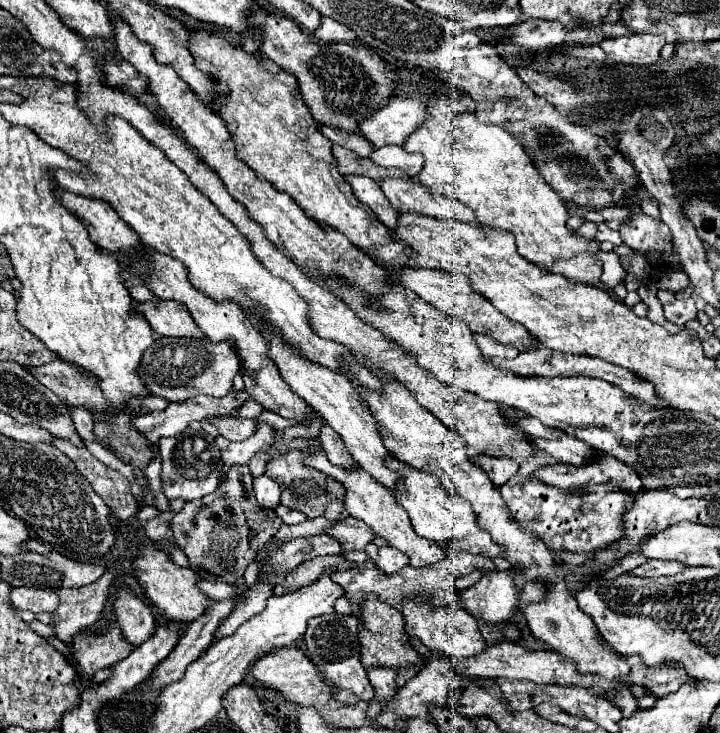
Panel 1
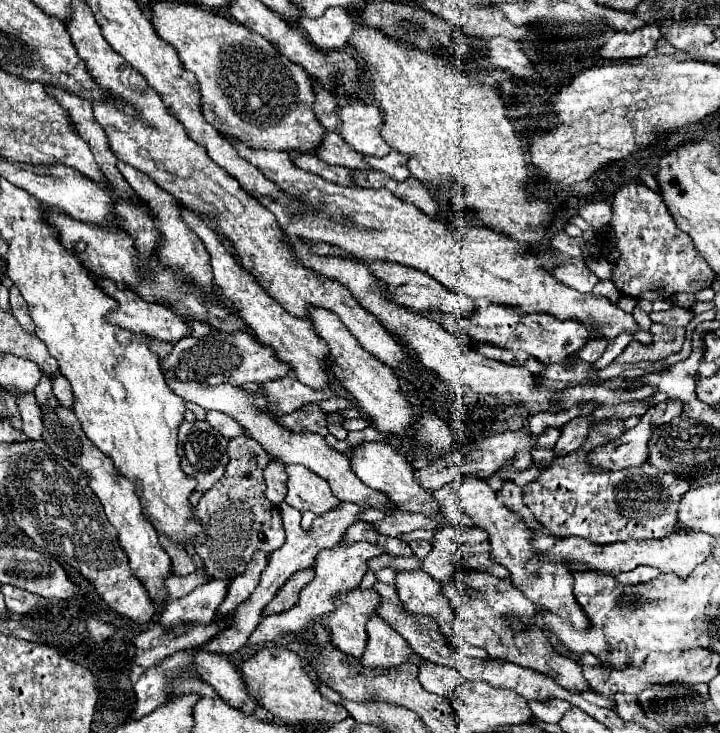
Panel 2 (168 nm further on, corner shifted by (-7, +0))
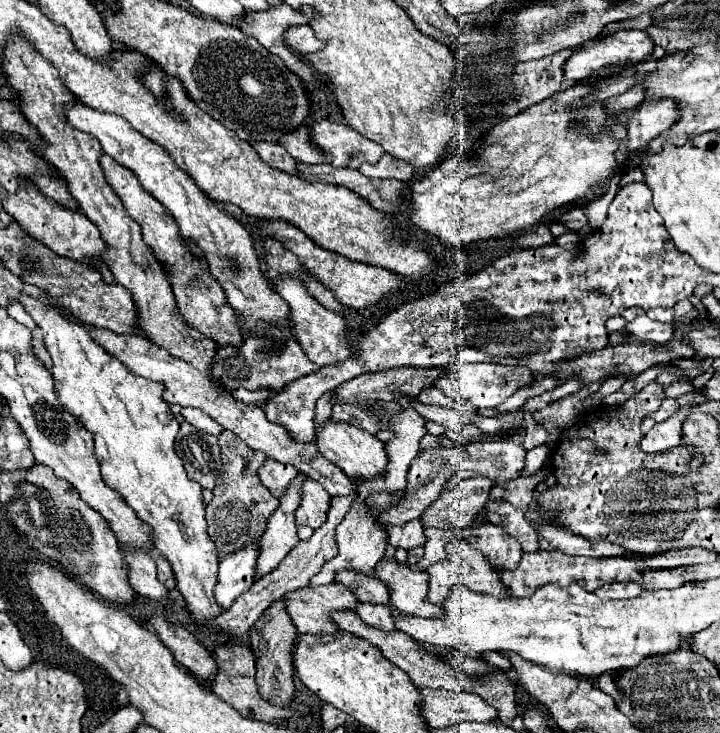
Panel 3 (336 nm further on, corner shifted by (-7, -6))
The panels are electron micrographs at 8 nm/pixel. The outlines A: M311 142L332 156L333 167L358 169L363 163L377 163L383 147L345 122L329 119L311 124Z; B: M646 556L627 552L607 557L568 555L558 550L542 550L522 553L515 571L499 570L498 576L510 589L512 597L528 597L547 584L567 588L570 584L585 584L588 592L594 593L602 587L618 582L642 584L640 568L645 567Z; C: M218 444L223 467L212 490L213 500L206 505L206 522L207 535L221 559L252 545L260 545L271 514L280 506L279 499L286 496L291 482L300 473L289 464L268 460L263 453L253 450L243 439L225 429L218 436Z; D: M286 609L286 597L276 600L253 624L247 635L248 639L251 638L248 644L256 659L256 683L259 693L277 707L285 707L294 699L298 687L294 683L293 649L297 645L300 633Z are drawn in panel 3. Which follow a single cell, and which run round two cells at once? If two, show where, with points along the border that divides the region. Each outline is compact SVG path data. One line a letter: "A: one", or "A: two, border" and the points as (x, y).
A: one
B: one
C: two, border (267, 460), (260, 466), (257, 475), (262, 485), (278, 499)
D: one

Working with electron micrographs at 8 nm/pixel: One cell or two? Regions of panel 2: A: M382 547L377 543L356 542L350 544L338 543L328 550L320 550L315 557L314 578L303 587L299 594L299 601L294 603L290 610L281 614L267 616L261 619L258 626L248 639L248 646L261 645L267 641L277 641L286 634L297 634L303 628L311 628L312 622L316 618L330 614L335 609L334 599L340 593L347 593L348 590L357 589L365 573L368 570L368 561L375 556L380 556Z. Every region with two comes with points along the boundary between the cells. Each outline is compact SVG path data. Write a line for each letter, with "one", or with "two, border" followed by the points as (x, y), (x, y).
A: one

